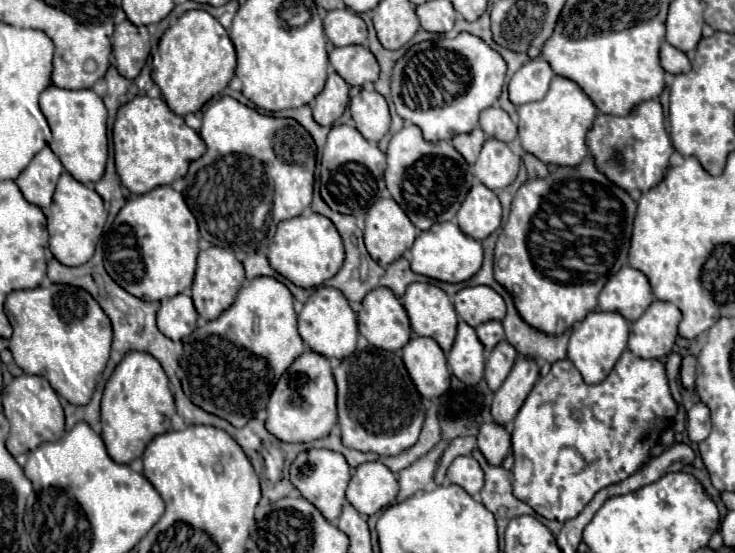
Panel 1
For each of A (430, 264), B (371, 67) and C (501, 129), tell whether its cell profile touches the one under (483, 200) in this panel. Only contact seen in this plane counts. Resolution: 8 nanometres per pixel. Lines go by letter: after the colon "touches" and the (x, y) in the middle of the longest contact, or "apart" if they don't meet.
A: touches (467, 234)
B: apart
C: apart

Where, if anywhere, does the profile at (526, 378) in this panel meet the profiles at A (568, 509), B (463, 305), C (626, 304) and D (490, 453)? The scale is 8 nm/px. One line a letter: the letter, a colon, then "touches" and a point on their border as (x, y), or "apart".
A: touches (523, 402)
B: apart
C: apart
D: touches (499, 425)

